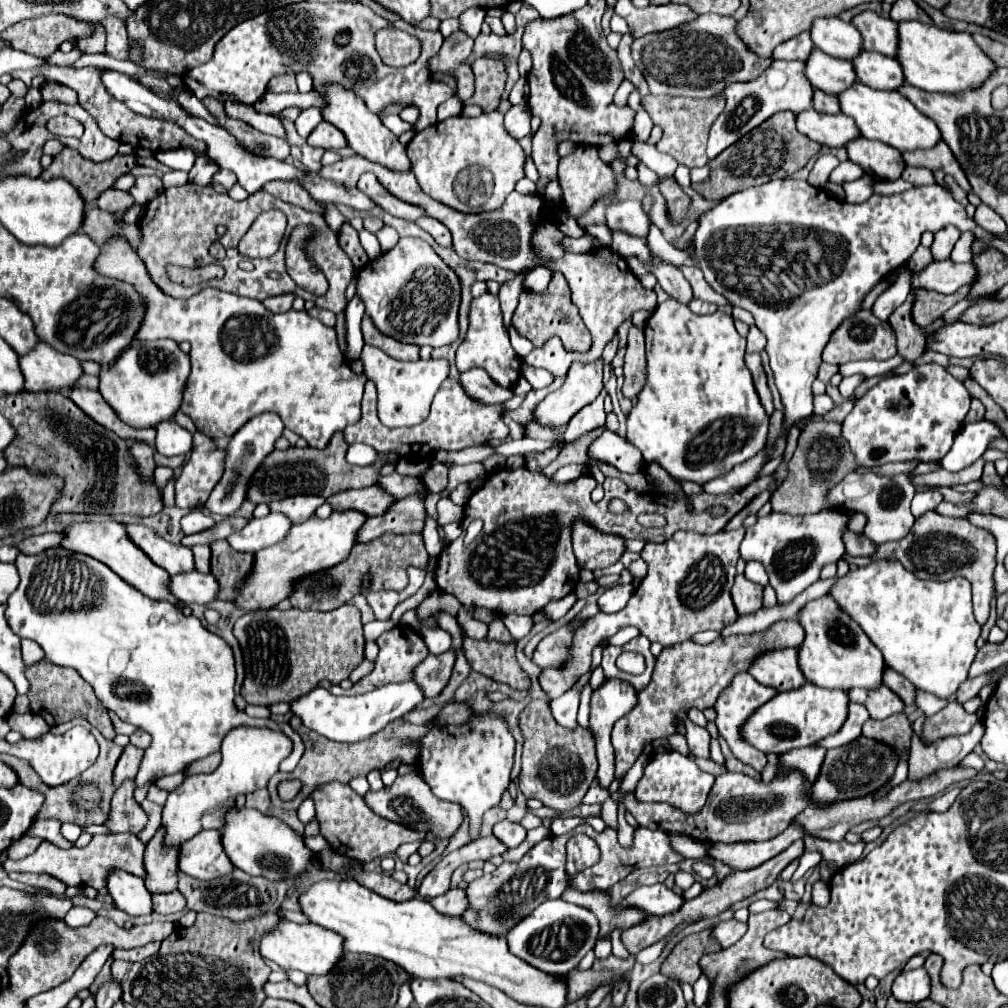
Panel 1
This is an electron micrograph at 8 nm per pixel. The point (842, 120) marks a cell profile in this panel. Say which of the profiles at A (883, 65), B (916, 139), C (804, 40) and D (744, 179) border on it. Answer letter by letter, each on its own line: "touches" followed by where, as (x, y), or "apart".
A: apart
B: touches (853, 119)
C: apart
D: touches (803, 134)

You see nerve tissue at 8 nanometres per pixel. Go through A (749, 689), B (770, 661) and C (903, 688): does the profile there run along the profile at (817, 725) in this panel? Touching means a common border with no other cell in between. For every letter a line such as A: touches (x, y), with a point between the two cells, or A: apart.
A: touches (745, 720)
B: touches (792, 689)
C: apart

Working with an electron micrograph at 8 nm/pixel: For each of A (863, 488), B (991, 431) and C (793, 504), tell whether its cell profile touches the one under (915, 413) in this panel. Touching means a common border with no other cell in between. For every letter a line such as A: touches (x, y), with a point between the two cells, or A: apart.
A: touches (930, 462)
B: touches (951, 444)
C: touches (849, 445)

